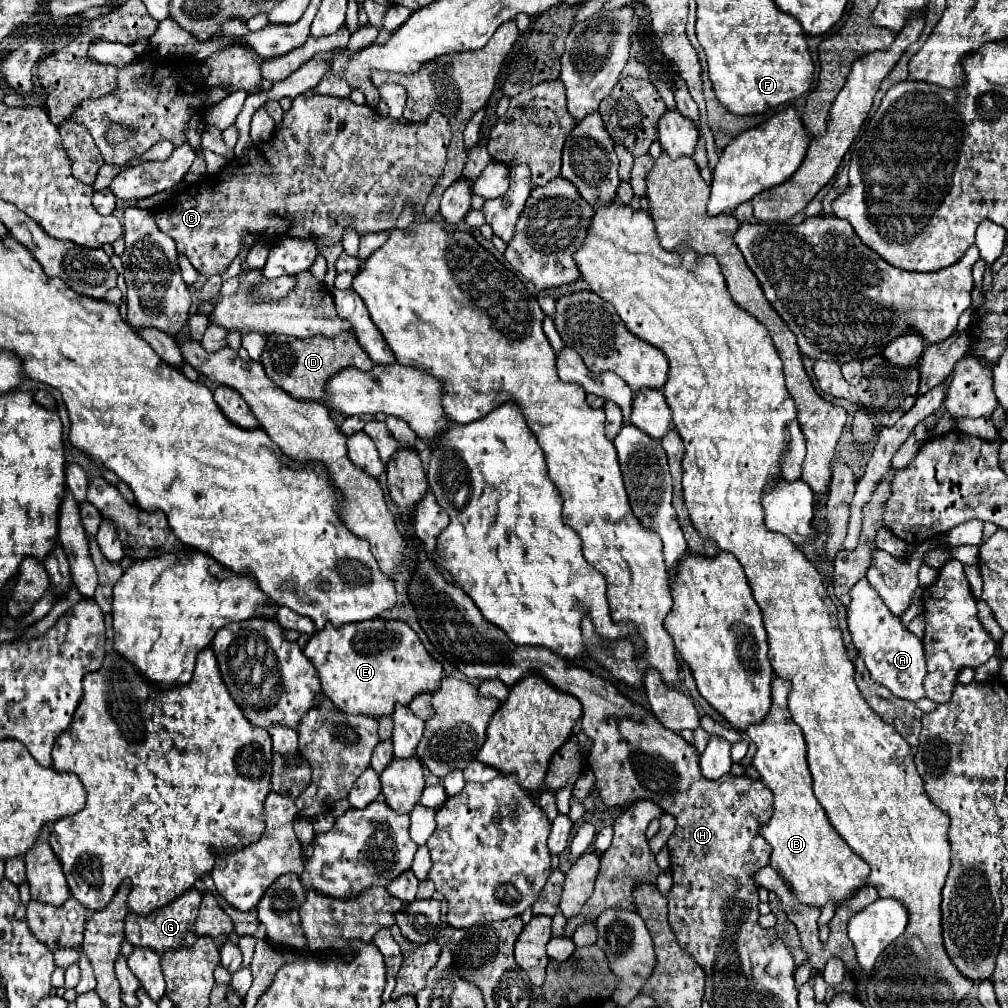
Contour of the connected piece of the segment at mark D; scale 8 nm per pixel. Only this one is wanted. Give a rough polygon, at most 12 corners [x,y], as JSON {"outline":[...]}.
{"outline":[[351,331],[309,339],[267,335],[259,363],[297,399],[373,361]]}

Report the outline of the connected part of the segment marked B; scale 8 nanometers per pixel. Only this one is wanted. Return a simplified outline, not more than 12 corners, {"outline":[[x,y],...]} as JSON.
{"outline":[[791,685],[745,735],[773,791],[759,835],[769,865],[811,907],[843,903],[869,865],[813,793]]}

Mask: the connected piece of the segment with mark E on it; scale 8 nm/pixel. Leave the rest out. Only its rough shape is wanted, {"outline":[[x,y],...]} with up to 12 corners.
{"outline":[[403,621],[327,623],[303,653],[349,715],[435,691],[441,663]]}

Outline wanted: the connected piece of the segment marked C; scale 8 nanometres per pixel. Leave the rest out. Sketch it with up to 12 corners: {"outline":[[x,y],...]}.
{"outline":[[305,91],[269,143],[157,205],[201,275],[277,233],[423,211],[443,115]]}

